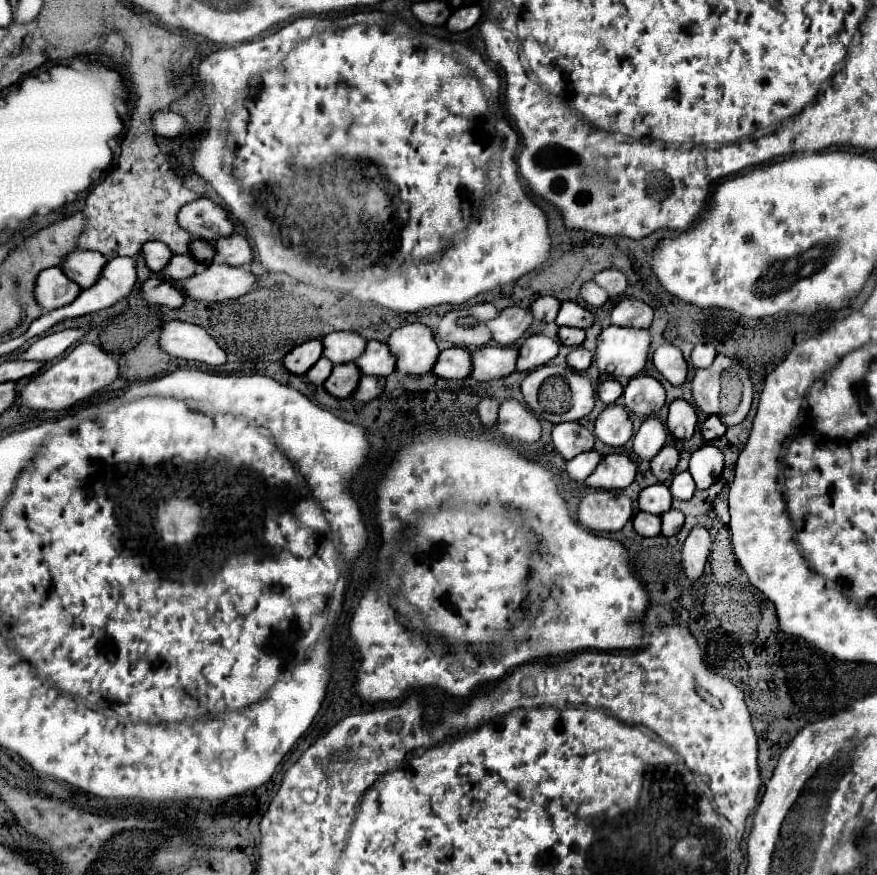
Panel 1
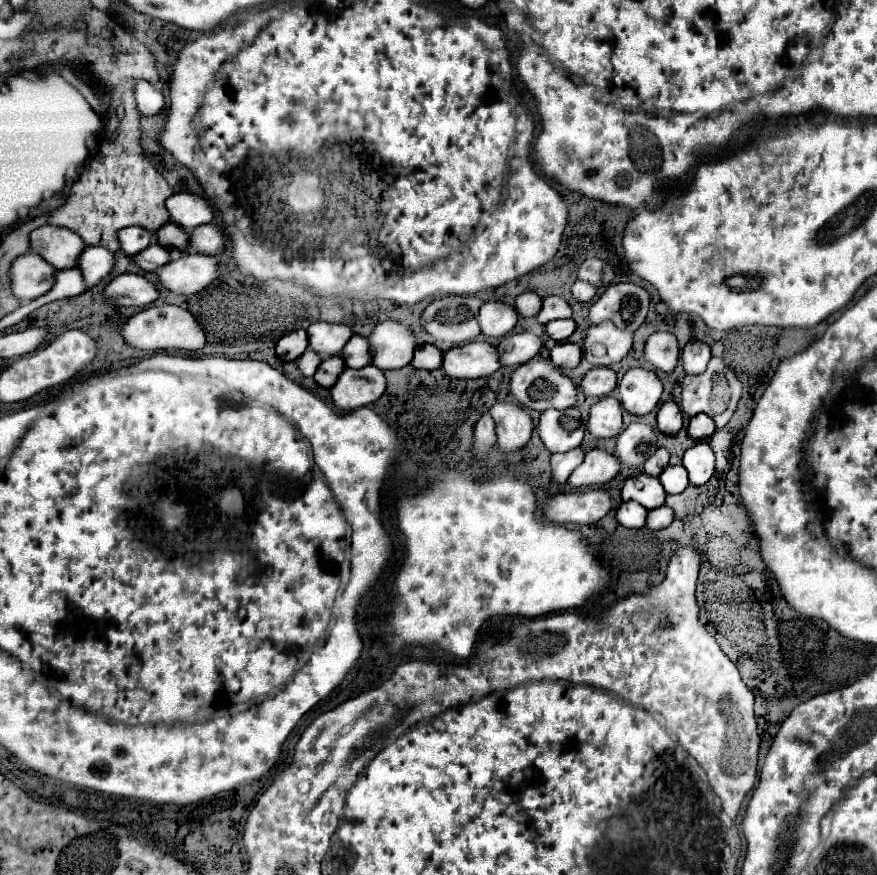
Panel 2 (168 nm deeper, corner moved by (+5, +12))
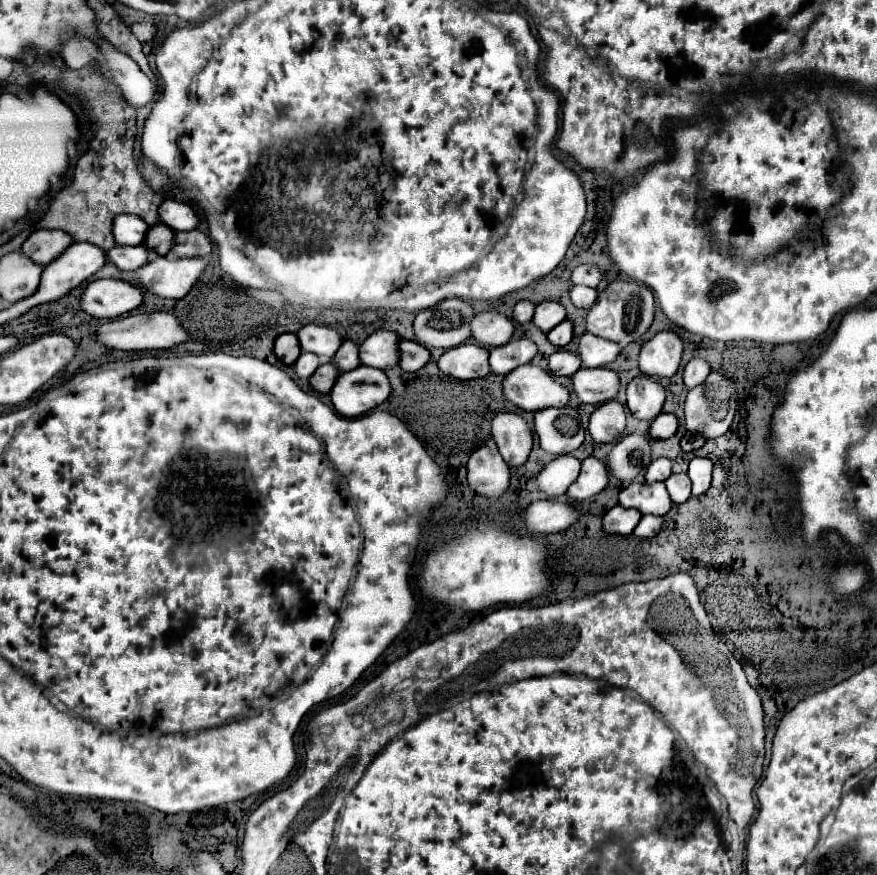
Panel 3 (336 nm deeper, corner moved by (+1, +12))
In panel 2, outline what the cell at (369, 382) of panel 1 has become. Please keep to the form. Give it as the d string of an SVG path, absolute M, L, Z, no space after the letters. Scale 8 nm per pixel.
M364 366L360 370L346 368L338 382L330 388L330 396L334 400L334 406L340 410L356 410L360 406L376 402L386 390L386 378L382 370L376 370L376 366Z

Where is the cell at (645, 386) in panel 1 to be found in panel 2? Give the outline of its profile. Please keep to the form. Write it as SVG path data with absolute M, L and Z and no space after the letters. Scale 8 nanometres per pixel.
M644 368L628 370L618 388L620 388L622 406L636 416L652 412L662 396L662 382L652 370Z

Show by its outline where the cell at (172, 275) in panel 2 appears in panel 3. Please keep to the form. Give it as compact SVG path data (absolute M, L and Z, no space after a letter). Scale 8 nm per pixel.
M156 256L146 266L136 270L136 284L156 296L180 300L202 278L206 264L208 262L204 258L168 260L164 256Z

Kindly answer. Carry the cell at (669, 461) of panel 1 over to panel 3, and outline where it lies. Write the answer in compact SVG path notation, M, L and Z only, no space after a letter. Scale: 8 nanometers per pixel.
M656 458L646 472L646 482L658 482L666 480L672 474L672 462L668 458Z

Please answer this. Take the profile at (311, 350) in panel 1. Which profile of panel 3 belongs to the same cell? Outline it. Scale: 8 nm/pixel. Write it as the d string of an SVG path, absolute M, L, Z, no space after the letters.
M282 334L276 338L276 346L274 346L274 354L284 362L284 364L294 364L296 358L300 356L300 342L296 338L296 334Z

